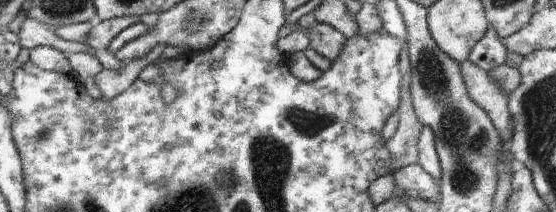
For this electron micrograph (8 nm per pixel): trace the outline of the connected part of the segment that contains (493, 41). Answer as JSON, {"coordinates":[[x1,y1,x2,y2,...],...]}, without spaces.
{"coordinates":[[490,28,485,35,469,50,468,60,488,72,505,63,509,50,500,40,497,32]]}

